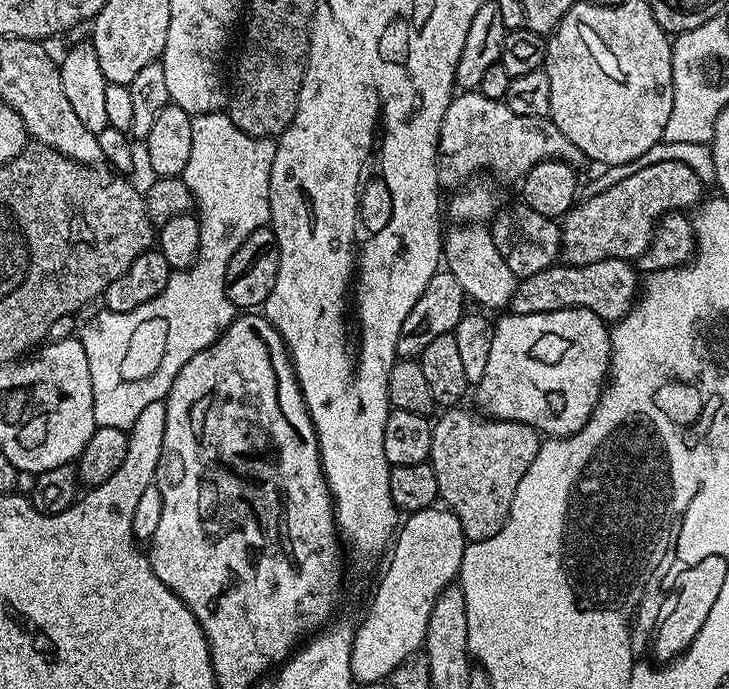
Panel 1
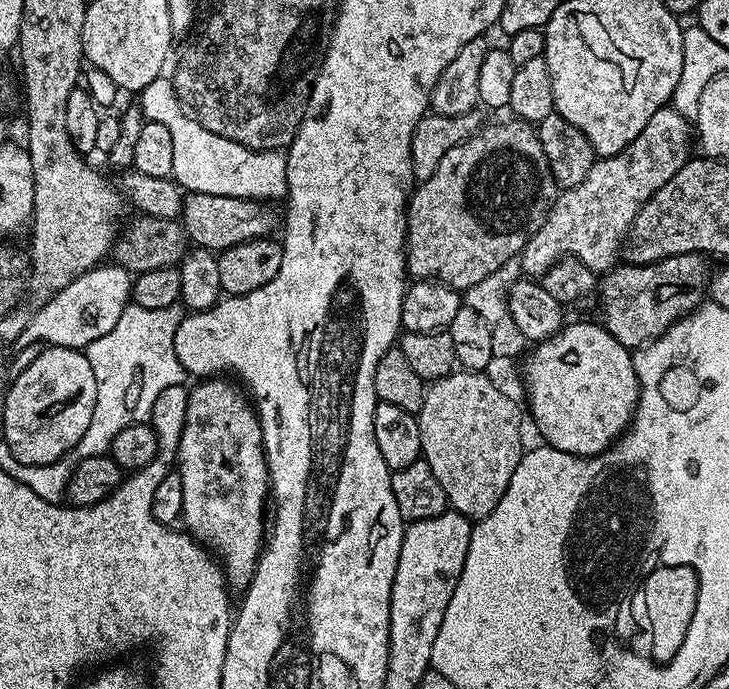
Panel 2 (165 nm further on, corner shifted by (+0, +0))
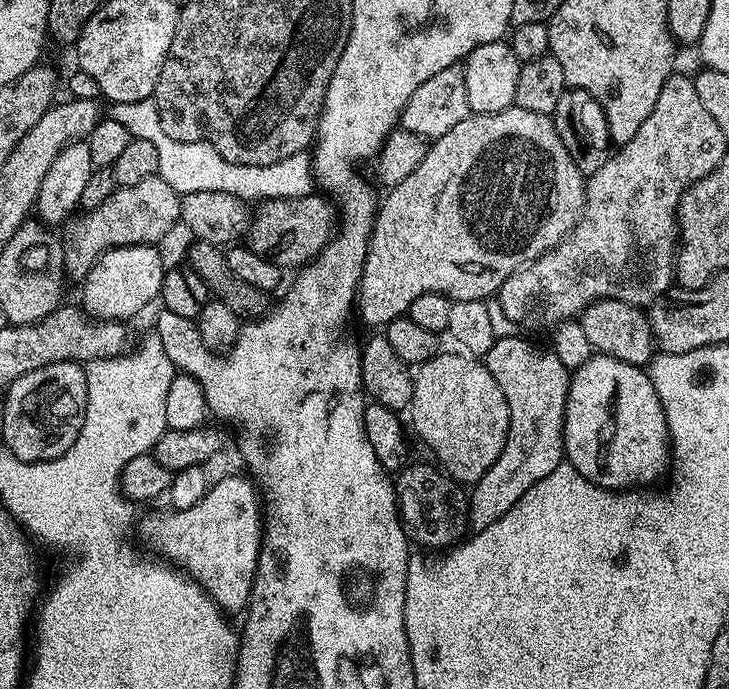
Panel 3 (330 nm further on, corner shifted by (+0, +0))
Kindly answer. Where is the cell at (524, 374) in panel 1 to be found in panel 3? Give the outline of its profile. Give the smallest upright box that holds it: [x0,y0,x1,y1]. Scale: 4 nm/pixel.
[564,354,670,490]

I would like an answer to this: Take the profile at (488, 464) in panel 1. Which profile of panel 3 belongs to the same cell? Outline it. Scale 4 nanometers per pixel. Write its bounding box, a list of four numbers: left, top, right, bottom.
[410,351,510,486]

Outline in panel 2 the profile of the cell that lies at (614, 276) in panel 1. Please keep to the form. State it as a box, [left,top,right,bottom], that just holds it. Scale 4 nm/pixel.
[598,252,710,350]

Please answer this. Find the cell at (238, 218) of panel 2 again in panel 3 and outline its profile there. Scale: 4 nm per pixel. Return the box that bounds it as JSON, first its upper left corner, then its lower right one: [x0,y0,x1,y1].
[251,194,338,270]

